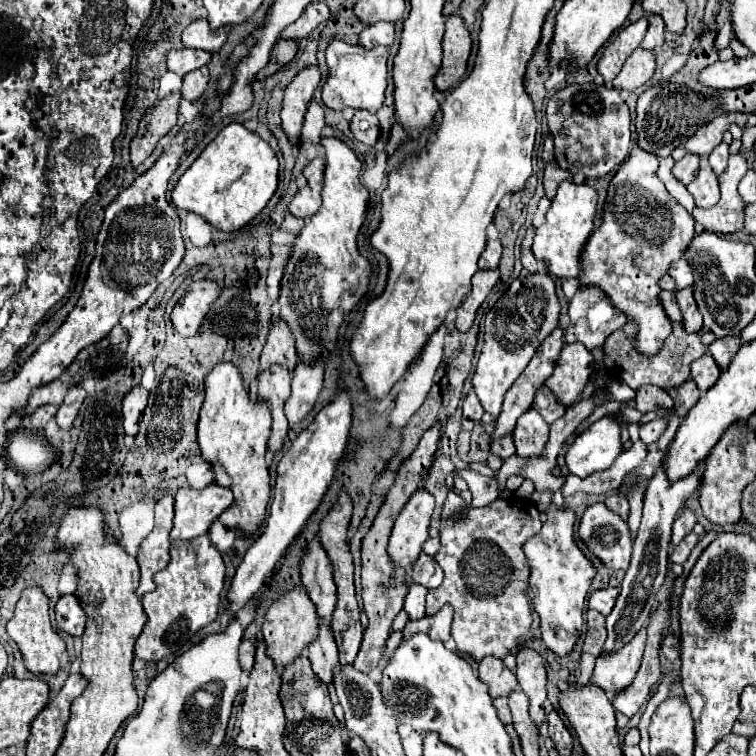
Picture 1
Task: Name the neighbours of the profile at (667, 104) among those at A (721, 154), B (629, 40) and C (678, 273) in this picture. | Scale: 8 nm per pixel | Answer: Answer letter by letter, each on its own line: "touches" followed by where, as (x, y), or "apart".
A: apart
B: apart
C: apart

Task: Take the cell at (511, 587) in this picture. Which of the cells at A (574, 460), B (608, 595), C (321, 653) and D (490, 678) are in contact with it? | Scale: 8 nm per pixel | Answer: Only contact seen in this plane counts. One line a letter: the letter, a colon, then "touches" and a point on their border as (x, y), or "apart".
A: apart
B: apart
C: apart
D: touches (491, 656)

